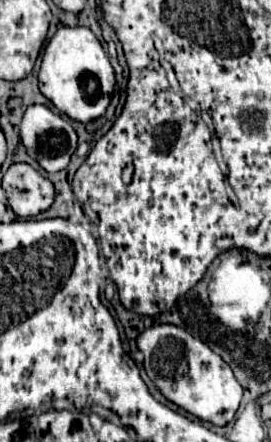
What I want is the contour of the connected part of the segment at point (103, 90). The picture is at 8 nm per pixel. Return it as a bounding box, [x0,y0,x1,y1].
[39,26,115,122]

